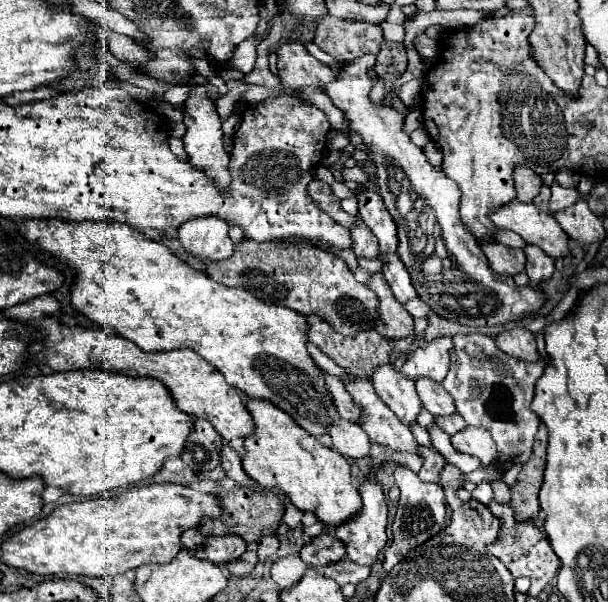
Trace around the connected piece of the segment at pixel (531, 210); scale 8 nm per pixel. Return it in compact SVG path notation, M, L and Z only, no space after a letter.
M516 199L504 209L492 213L490 219L496 223L496 227L514 231L526 243L540 247L552 259L570 255L570 237L560 229L552 215L538 211L534 205L524 205Z

